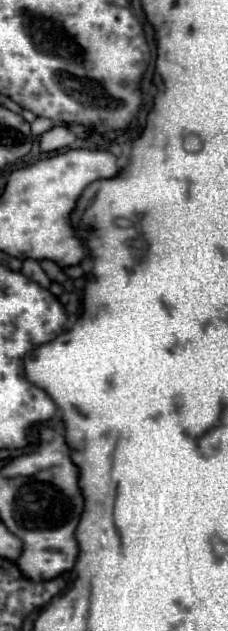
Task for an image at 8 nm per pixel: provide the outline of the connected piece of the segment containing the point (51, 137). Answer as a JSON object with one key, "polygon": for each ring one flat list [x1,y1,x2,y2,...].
{"polygon":[[56,126,56,128,48,130,44,136,40,136,42,152,54,152,54,150,70,146,72,142,74,142,74,136,64,126]]}

